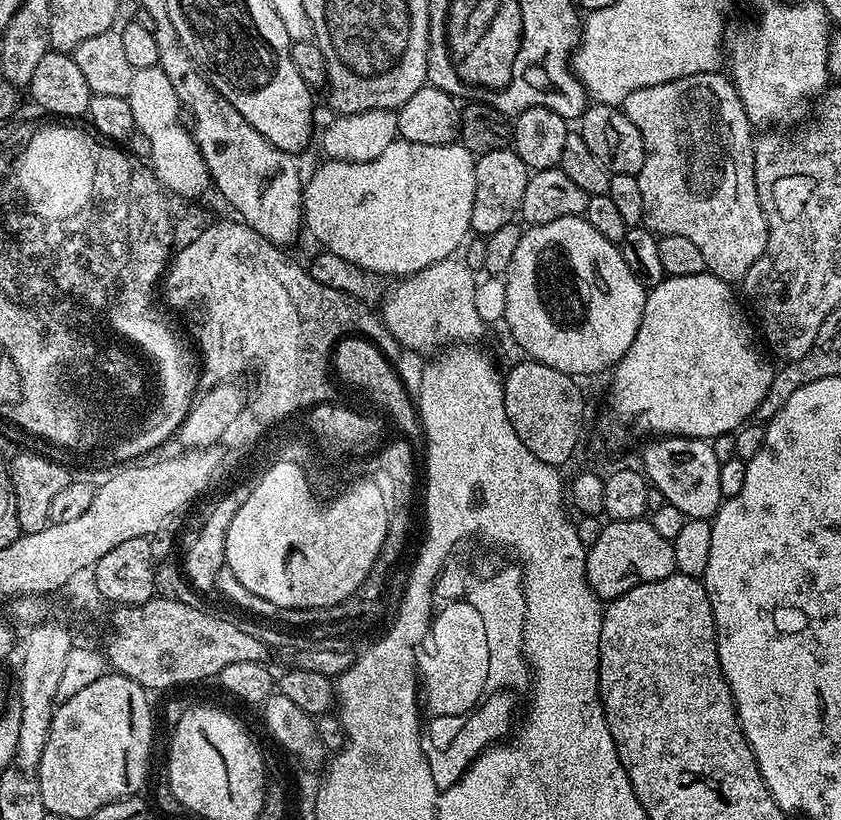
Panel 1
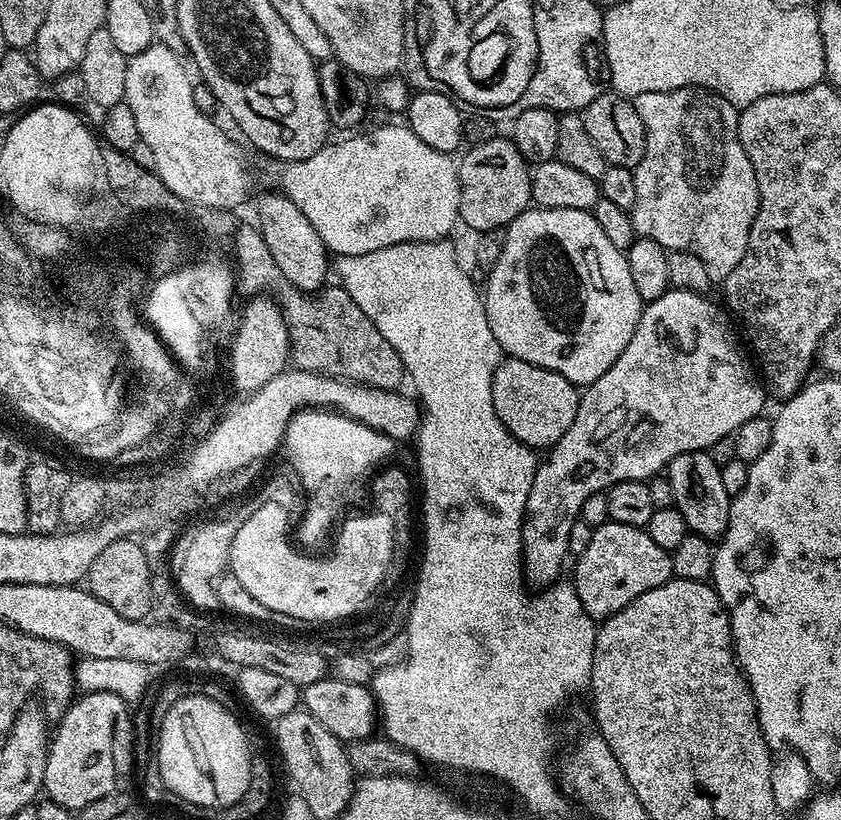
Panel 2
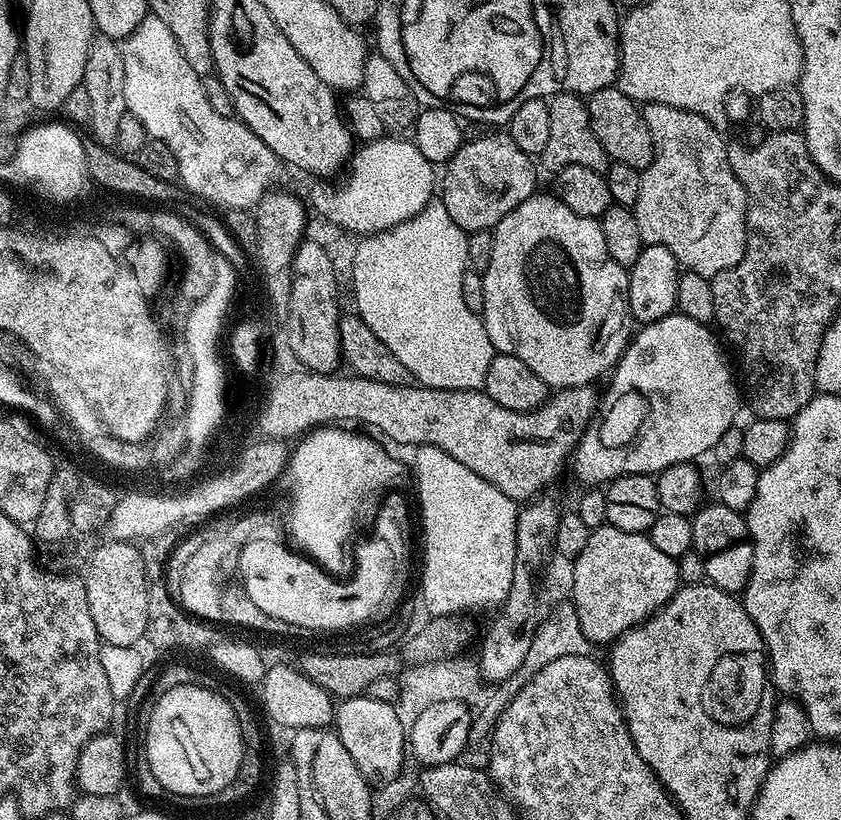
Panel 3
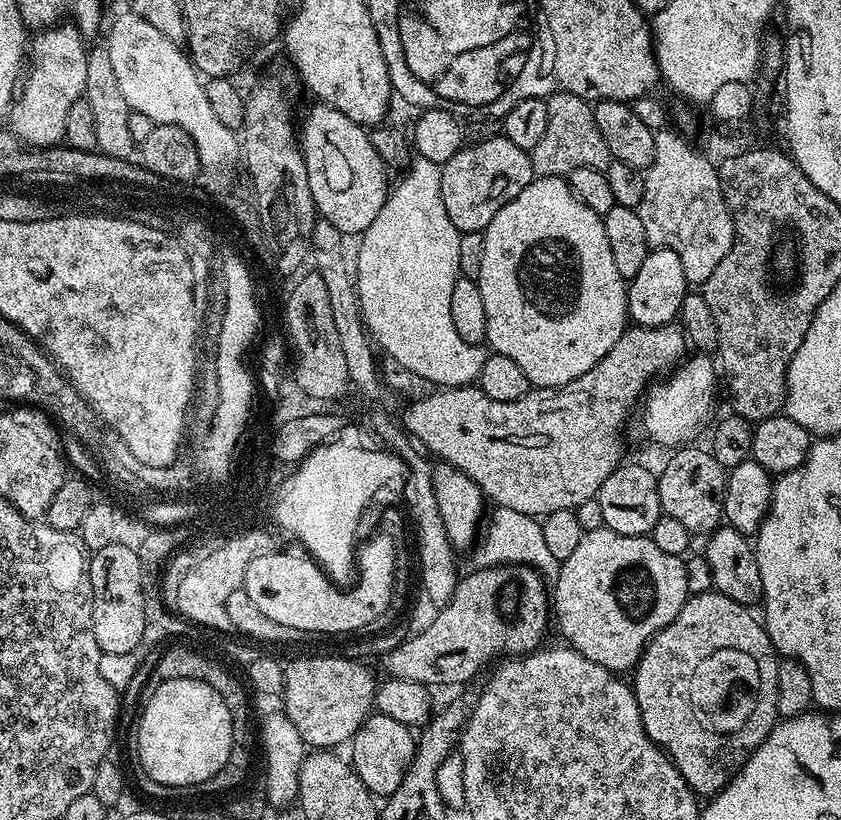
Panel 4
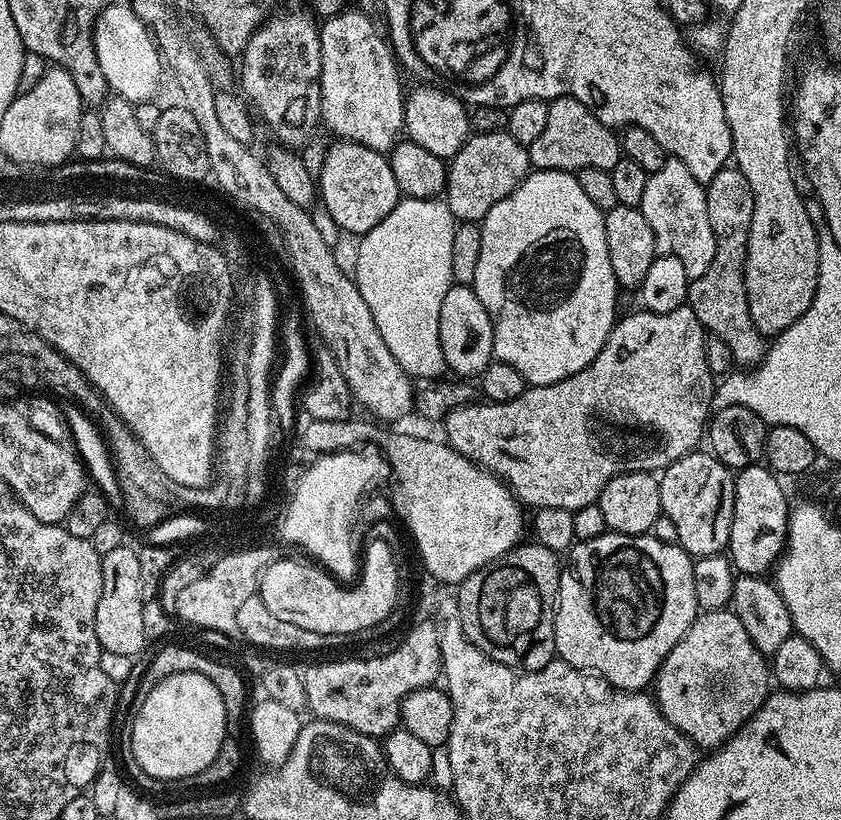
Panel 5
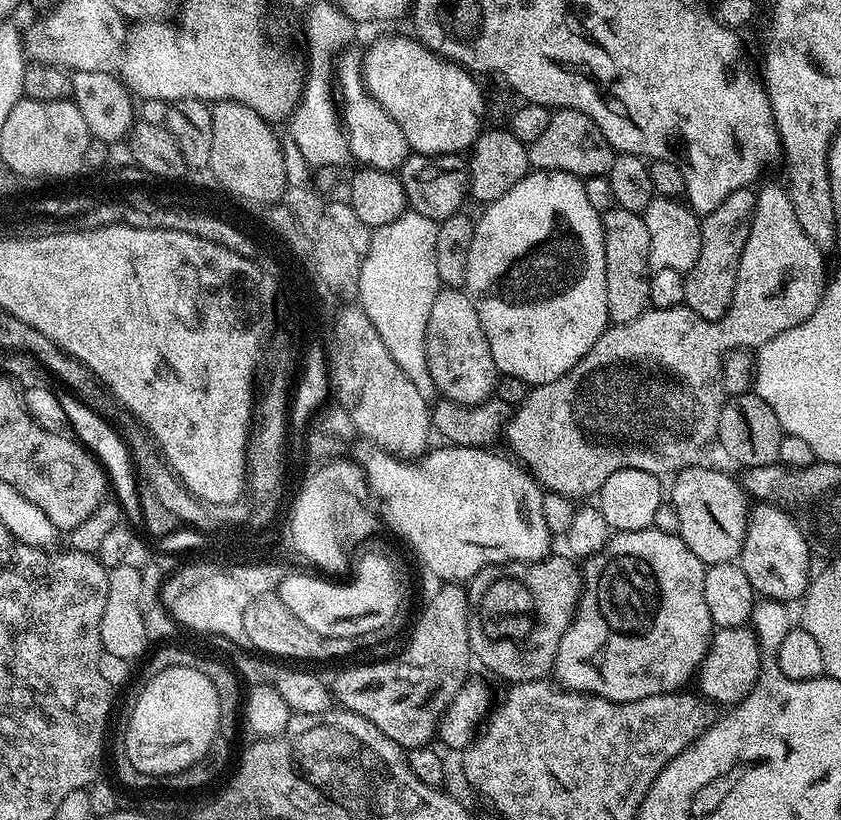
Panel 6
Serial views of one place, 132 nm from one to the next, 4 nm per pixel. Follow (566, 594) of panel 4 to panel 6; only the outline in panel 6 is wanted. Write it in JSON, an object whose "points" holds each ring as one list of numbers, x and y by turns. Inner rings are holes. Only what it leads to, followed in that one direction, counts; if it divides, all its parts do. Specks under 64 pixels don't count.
{"points":[[651,527,646,530,633,532,617,532,609,535,606,546,598,550,598,554,587,557,582,564,582,587,580,601,576,605,576,613,572,615,570,626,566,634,562,634,562,642,558,642,554,676,561,688,568,688,572,692,588,692,591,696,601,696,614,702,634,702,642,698,657,696,663,692,678,692,685,687,688,679,697,675,700,663,704,661,704,654,708,644,712,641,714,625,710,618,710,610,706,610,706,594,704,593,704,569,701,562,686,546,686,542,674,532,663,532]]}

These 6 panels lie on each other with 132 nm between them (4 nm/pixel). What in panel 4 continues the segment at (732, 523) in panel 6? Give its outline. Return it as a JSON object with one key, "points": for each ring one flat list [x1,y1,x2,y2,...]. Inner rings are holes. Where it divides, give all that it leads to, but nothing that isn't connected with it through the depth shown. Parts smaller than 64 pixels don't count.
{"points":[[680,446,658,472,658,494,663,515,682,522,686,530,704,538,721,527,724,520,724,482,726,469,704,448]]}

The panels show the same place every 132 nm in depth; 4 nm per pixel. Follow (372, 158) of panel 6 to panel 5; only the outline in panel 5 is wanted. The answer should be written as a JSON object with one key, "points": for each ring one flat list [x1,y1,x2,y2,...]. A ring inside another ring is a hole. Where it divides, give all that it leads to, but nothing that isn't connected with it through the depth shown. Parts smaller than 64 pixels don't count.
{"points":[[345,10,338,13,336,16,327,17,319,25,320,29,320,41,322,42,322,74,320,75,320,116,322,120,328,123,328,128,333,132,333,137,342,140,352,140,356,144,366,146,370,150,375,152,383,152,385,154,391,153,391,150,395,144,401,139,402,133,404,132,404,101,406,99,405,93,400,93,400,76,396,73,396,60,392,57,392,52,388,49,389,41,382,35,378,29,372,25,373,17,367,12,361,10]]}

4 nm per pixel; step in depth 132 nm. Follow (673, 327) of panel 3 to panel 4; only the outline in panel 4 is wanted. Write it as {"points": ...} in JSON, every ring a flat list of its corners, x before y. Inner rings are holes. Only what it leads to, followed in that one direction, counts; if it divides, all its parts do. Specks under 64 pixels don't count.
{"points":[[704,354,689,355,671,375,659,381,660,388,651,389,652,396,643,397,644,432,654,443,683,445,691,441,688,440,691,436,698,435,700,427,707,422,716,400,716,380,718,384,717,365,708,360,711,359]]}

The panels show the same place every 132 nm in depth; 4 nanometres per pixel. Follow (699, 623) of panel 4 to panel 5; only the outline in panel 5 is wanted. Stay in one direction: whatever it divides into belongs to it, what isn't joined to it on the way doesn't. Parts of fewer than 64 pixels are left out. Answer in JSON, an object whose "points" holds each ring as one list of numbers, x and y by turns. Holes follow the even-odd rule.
{"points":[[732,610,719,612,701,611,696,620,686,630,686,634,670,650,662,666,656,672,654,699,660,713,674,725,679,732,688,737,697,749,716,750,727,742,740,727,764,705,770,695,770,664,746,634,742,622]]}

